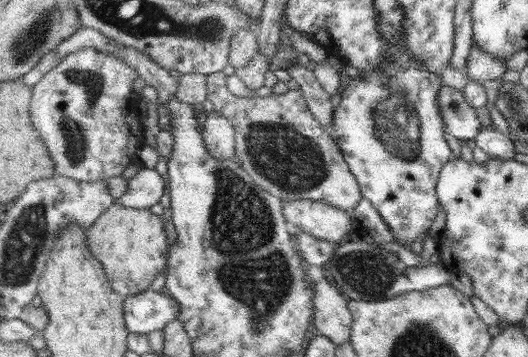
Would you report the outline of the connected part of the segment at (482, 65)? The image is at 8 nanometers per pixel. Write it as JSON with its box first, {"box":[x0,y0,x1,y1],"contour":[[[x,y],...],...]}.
{"box":[463,40,506,83],"contour":[[[471,40],[471,47],[463,70],[464,77],[466,81],[474,83],[482,83],[484,80],[497,80],[498,82],[506,70],[505,61],[503,58],[486,54]]]}

